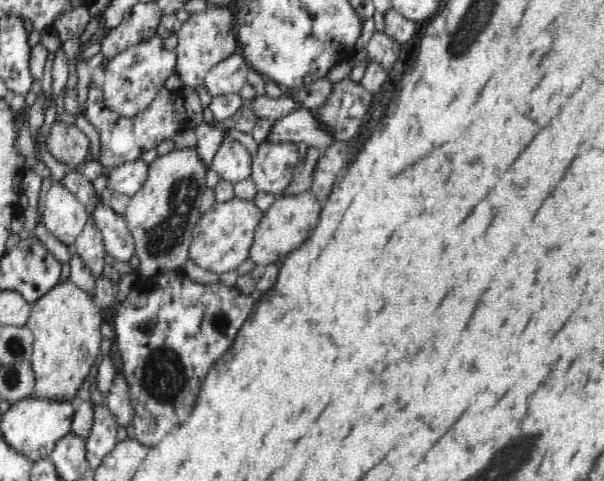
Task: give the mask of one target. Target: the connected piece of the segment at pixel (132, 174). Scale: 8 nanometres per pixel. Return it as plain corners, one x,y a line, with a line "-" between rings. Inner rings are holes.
142,158
118,165
109,171
108,185
113,190
131,197
141,189
147,179
148,165

